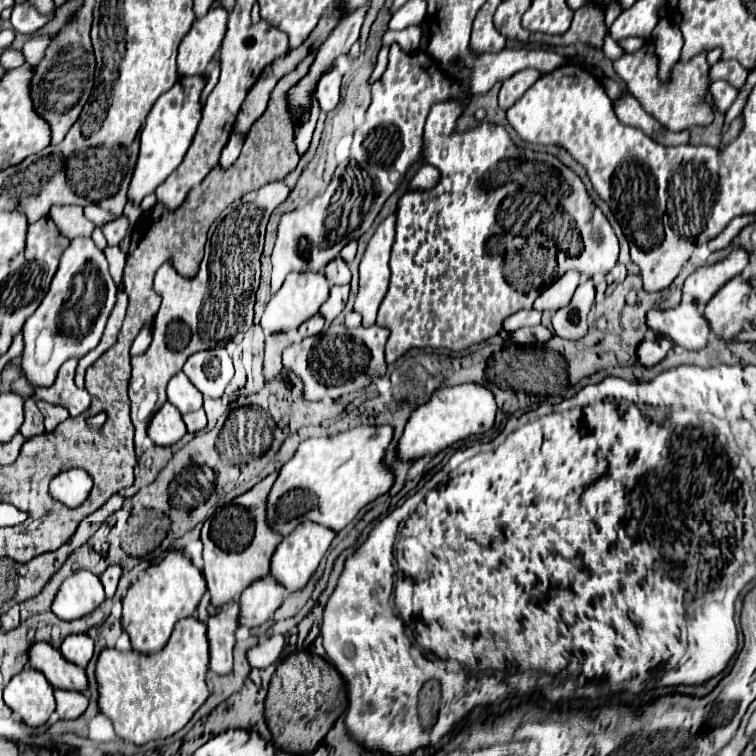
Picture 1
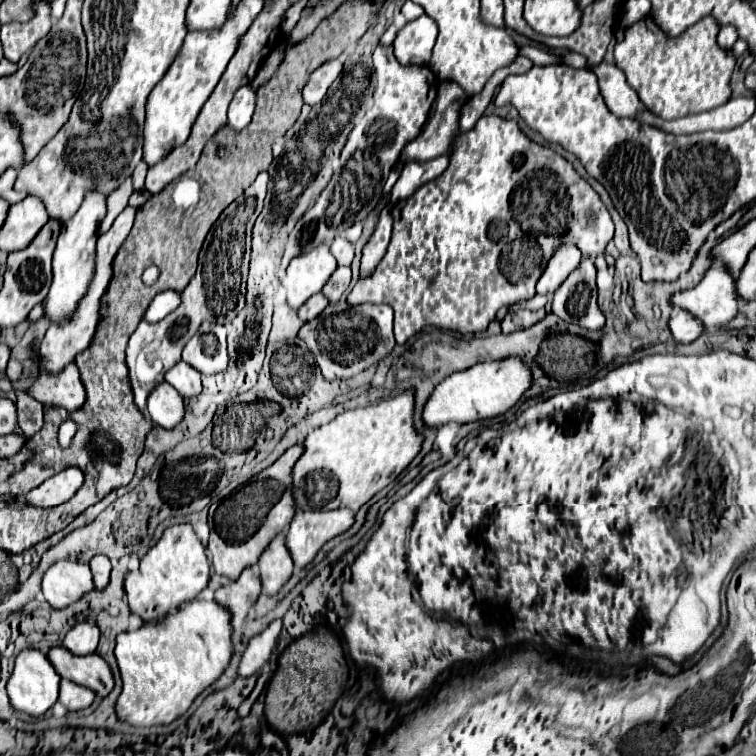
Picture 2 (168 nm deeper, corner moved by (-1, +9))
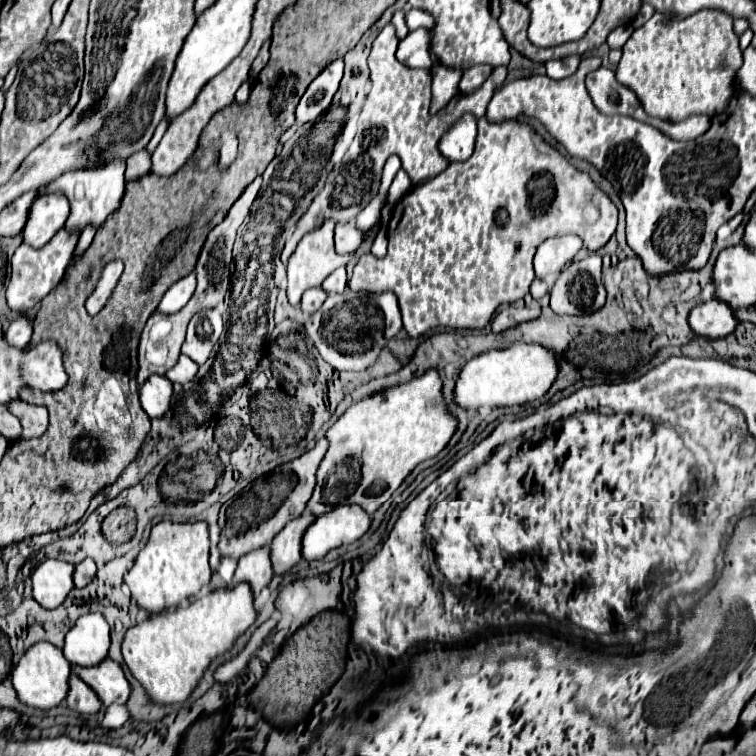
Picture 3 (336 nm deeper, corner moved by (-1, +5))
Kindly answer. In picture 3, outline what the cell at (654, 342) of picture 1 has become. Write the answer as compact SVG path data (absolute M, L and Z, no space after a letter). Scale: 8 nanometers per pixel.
M706 301L690 311L688 325L698 337L720 339L736 329L738 321L734 319L734 311L730 311L730 307L724 305L724 301L716 301L716 307L718 307L716 311L710 311L710 301Z

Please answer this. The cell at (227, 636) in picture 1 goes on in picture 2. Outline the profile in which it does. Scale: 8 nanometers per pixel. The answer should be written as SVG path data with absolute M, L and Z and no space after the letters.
M248 567L242 571L242 575L236 581L230 581L228 585L216 591L216 601L226 609L230 609L232 613L232 625L234 625L236 637L240 637L240 625L250 605L260 595L260 589L262 589L260 575L254 571L254 567Z

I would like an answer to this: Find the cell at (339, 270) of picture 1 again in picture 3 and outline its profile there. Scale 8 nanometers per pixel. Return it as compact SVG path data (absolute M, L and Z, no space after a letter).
M338 223L338 225L336 225L336 233L334 233L336 251L344 255L344 253L350 253L350 251L358 249L360 237L362 237L362 231L358 231L352 223L348 223L348 225Z

